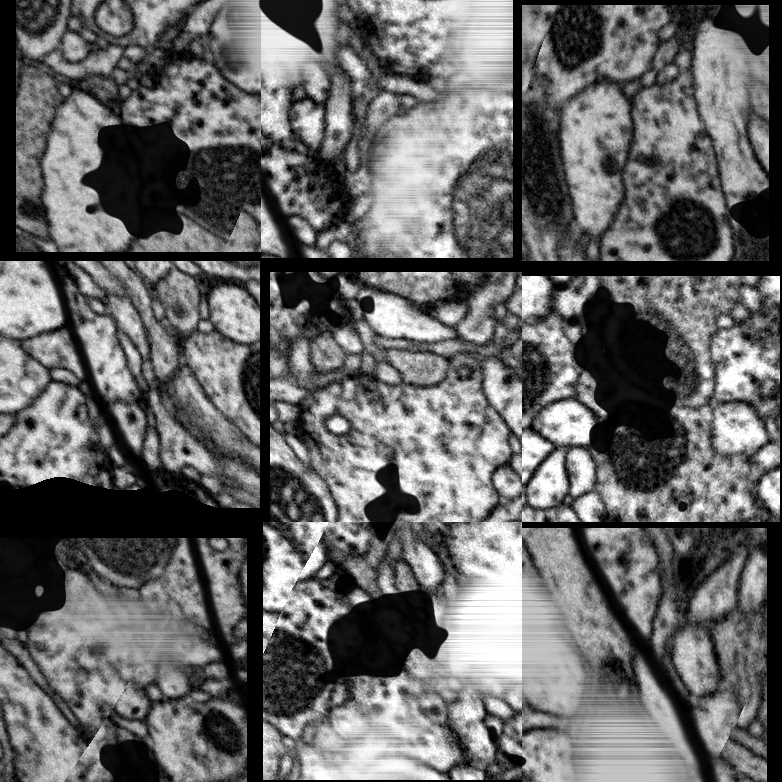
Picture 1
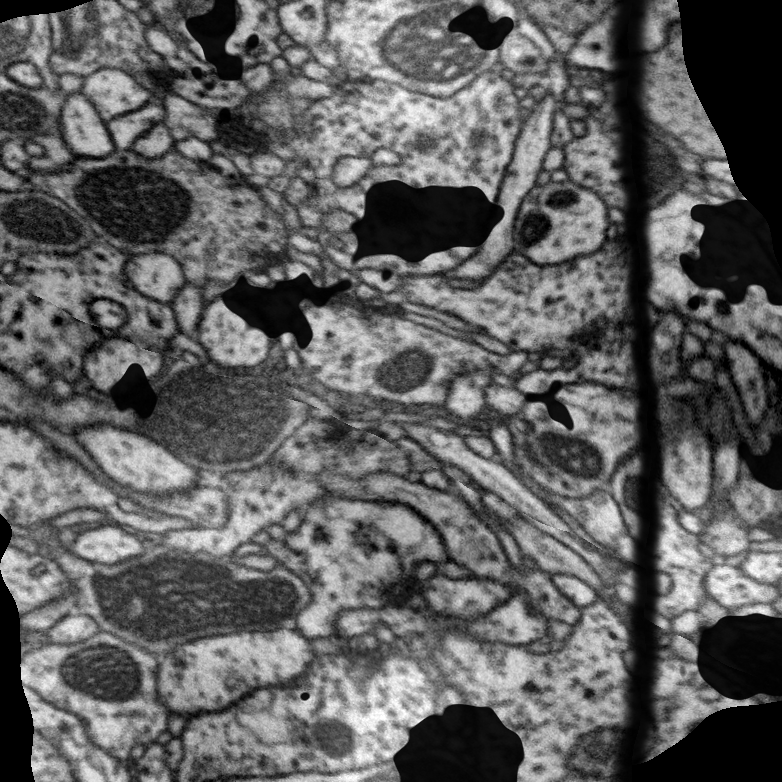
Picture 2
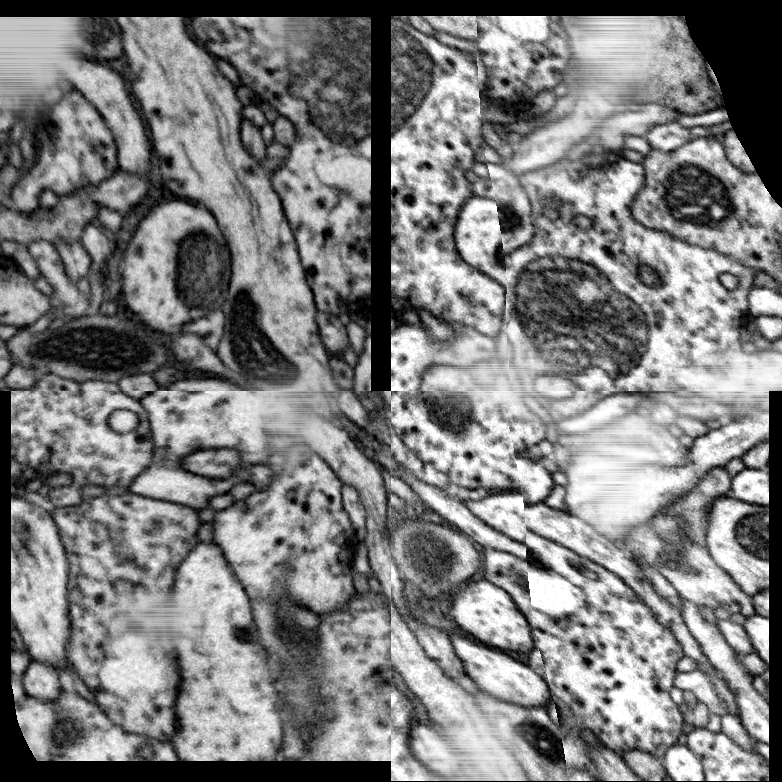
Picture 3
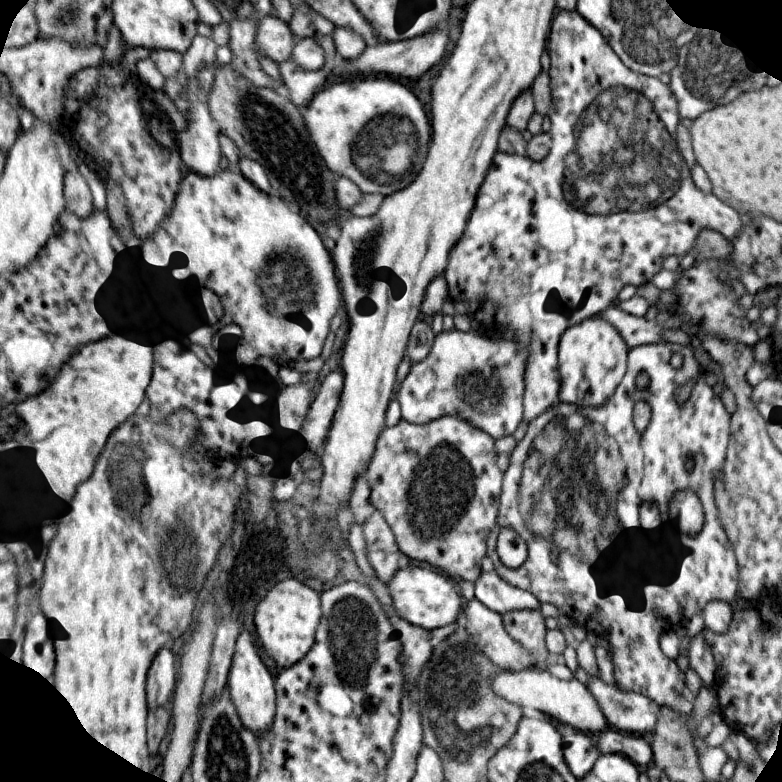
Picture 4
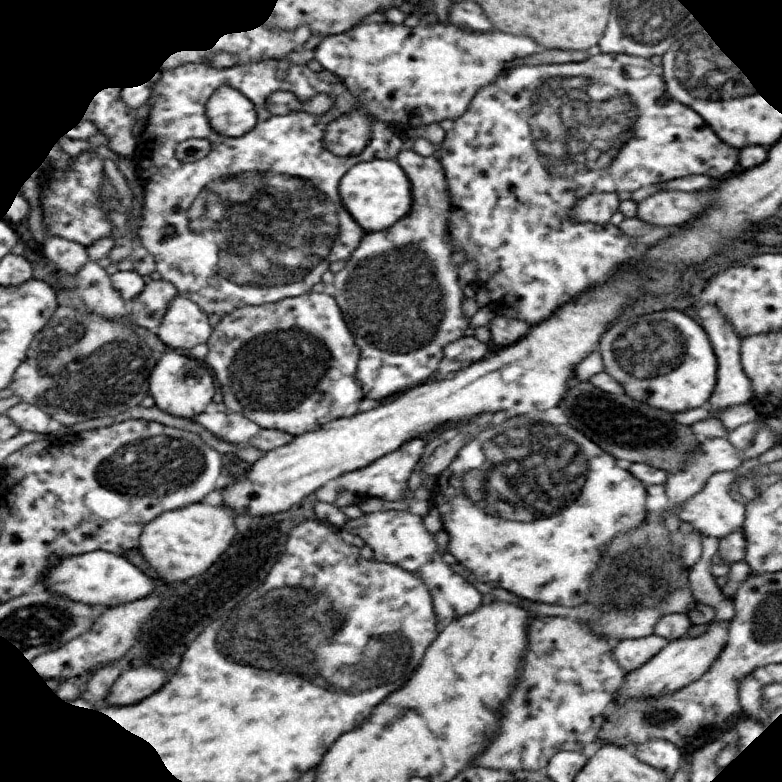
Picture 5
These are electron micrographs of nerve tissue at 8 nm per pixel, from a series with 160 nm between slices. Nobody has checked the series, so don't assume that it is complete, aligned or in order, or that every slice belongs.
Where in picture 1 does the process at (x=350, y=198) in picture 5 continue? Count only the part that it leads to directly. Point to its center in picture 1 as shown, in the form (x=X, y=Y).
(x=269, y=571)

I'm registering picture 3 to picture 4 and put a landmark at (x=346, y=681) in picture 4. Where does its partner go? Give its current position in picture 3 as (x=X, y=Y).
(x=559, y=585)

